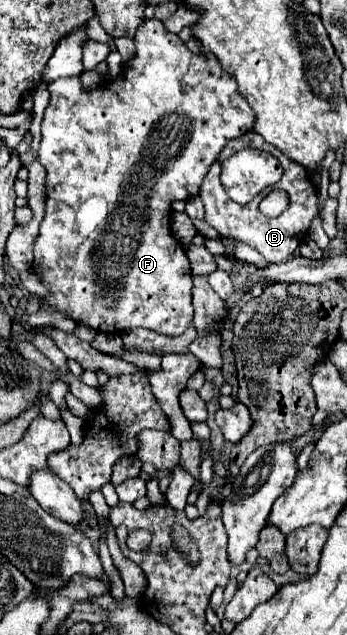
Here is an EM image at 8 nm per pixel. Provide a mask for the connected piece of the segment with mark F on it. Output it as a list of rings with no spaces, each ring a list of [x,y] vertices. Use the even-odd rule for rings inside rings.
[[[158,19],[144,21],[138,27],[138,33],[134,35],[136,45],[136,57],[130,59],[122,73],[112,81],[104,81],[100,87],[86,91],[80,83],[80,77],[62,77],[58,81],[48,83],[50,91],[50,103],[44,111],[42,119],[42,141],[40,141],[40,163],[46,169],[46,205],[44,205],[44,219],[40,223],[40,231],[34,243],[34,263],[32,271],[44,281],[44,285],[50,289],[50,297],[44,301],[58,307],[66,317],[74,319],[76,323],[88,325],[96,331],[104,333],[122,333],[126,329],[144,327],[152,329],[156,333],[176,337],[182,335],[188,325],[194,319],[192,309],[192,271],[186,257],[184,247],[174,239],[170,229],[170,203],[174,199],[190,199],[192,195],[198,195],[198,189],[214,161],[220,159],[220,151],[226,147],[228,141],[240,137],[246,131],[252,131],[254,127],[254,111],[250,109],[248,101],[238,93],[238,85],[234,77],[230,77],[226,71],[222,71],[216,57],[208,55],[194,55],[188,51],[188,47],[180,41],[178,35],[166,33],[162,23]]]

